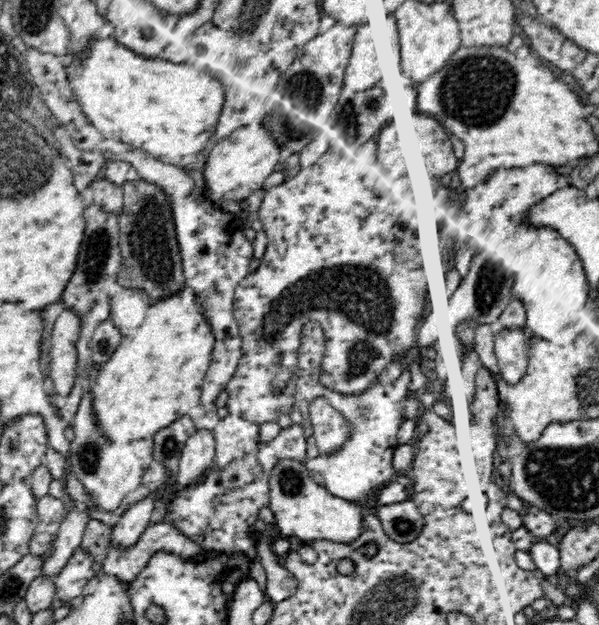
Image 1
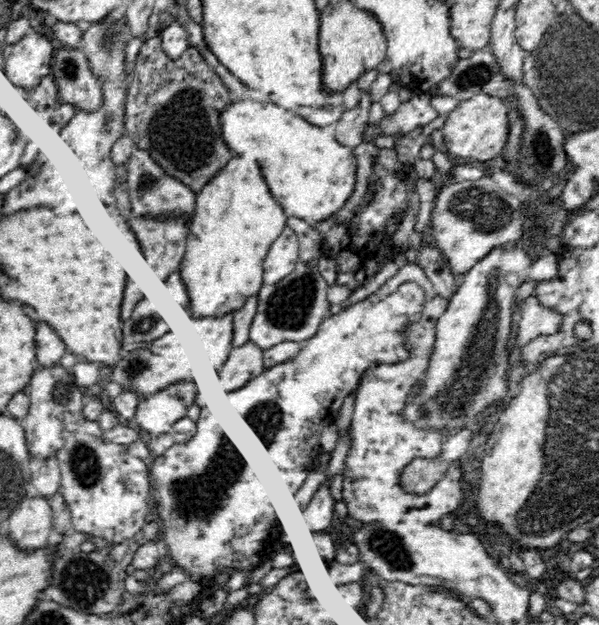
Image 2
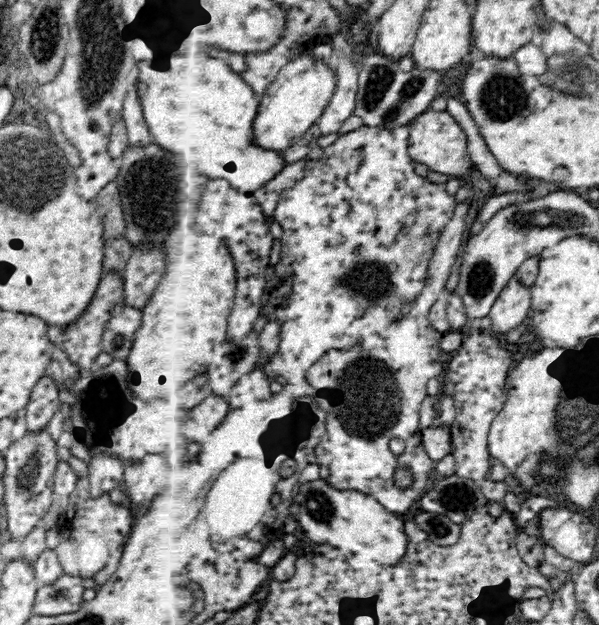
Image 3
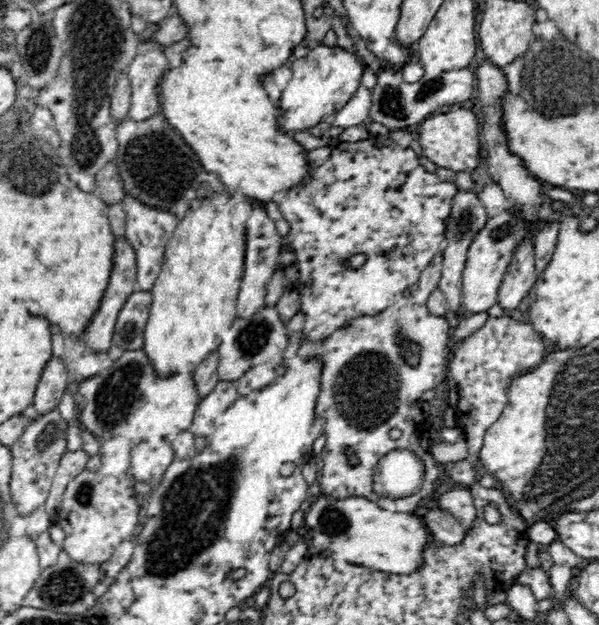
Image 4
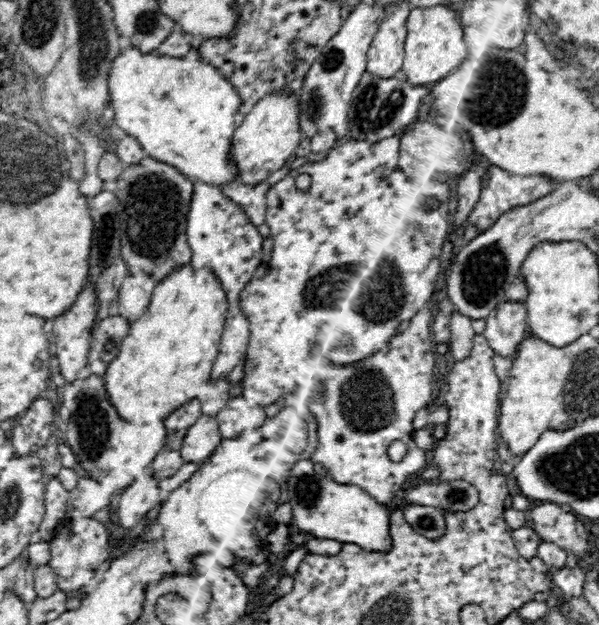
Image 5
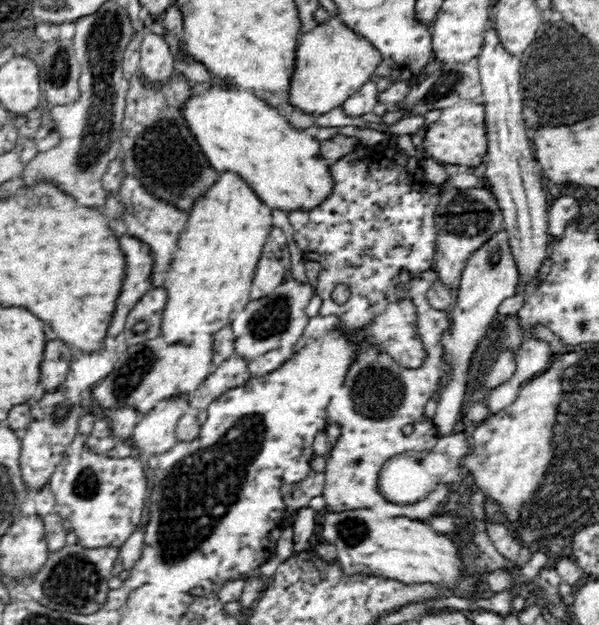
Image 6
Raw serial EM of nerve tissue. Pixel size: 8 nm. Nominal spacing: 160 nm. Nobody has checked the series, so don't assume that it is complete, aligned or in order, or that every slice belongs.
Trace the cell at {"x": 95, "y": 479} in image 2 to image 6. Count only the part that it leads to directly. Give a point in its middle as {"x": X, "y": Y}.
{"x": 104, "y": 499}

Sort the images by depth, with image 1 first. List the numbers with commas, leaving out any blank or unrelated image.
1, 5, 3, 4, 6, 2

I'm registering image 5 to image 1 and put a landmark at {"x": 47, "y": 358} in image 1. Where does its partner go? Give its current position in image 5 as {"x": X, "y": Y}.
{"x": 48, "y": 357}

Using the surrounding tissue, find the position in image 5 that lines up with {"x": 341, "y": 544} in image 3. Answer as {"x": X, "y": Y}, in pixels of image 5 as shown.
{"x": 343, "y": 544}

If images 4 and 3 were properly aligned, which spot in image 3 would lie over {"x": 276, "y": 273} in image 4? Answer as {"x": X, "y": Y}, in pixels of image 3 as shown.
{"x": 277, "y": 275}

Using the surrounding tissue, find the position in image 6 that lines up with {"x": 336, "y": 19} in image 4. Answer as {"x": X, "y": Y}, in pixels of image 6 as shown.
{"x": 329, "y": 16}

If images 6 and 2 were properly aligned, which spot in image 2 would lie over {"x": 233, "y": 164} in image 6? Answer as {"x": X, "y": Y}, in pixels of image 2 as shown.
{"x": 241, "y": 162}

